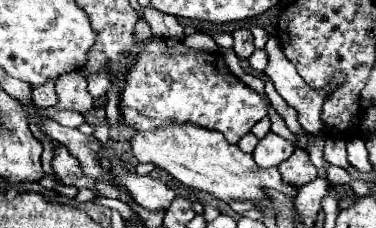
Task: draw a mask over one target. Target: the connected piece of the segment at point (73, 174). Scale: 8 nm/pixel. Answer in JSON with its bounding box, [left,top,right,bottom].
[46,138,96,192]

